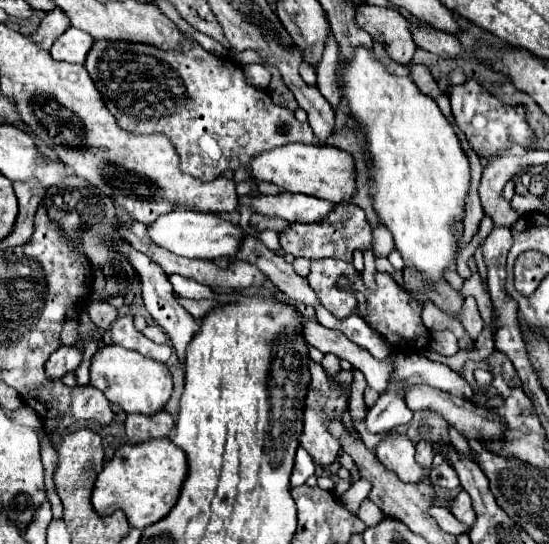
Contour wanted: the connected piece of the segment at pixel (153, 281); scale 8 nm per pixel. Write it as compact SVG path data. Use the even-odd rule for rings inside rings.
M121 239L117 241L117 249L127 255L127 259L131 261L131 265L133 265L135 271L139 273L141 283L143 283L143 303L145 303L149 315L157 321L157 325L169 335L171 345L177 349L179 361L183 363L185 347L189 345L189 341L191 341L193 335L197 333L199 323L183 309L183 305L179 305L179 299L177 299L177 295L175 295L175 291L173 291L173 287L171 287L171 283L169 283L169 277L163 273L163 269L161 269L155 261L151 261L151 259L149 259L147 255L143 255L143 253L135 251L129 243L125 243L125 241L121 241Z

